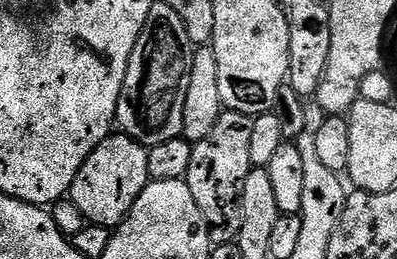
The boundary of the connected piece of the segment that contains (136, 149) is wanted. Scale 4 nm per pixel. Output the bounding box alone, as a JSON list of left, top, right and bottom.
[68,132,151,228]

